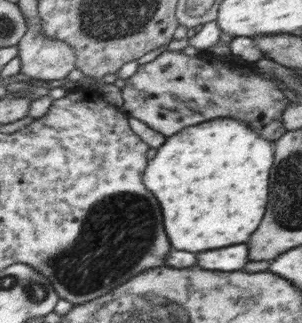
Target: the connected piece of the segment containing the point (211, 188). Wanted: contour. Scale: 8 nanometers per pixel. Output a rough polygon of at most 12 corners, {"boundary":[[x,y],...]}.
{"boundary":[[217,118],[144,172],[175,250],[241,244],[261,222],[273,142]]}

